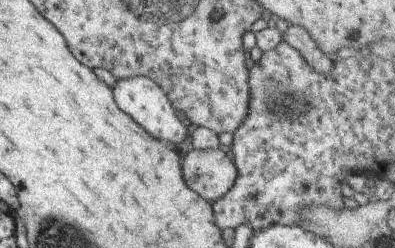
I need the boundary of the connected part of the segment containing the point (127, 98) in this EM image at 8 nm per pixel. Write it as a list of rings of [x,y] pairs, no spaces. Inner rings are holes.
[[[133,76],[116,80],[115,84],[110,87],[113,99],[117,107],[135,119],[143,131],[147,131],[151,137],[159,139],[162,142],[181,143],[185,136],[190,133],[191,127],[180,114],[178,114],[167,99],[165,92],[151,79],[145,76]]]

